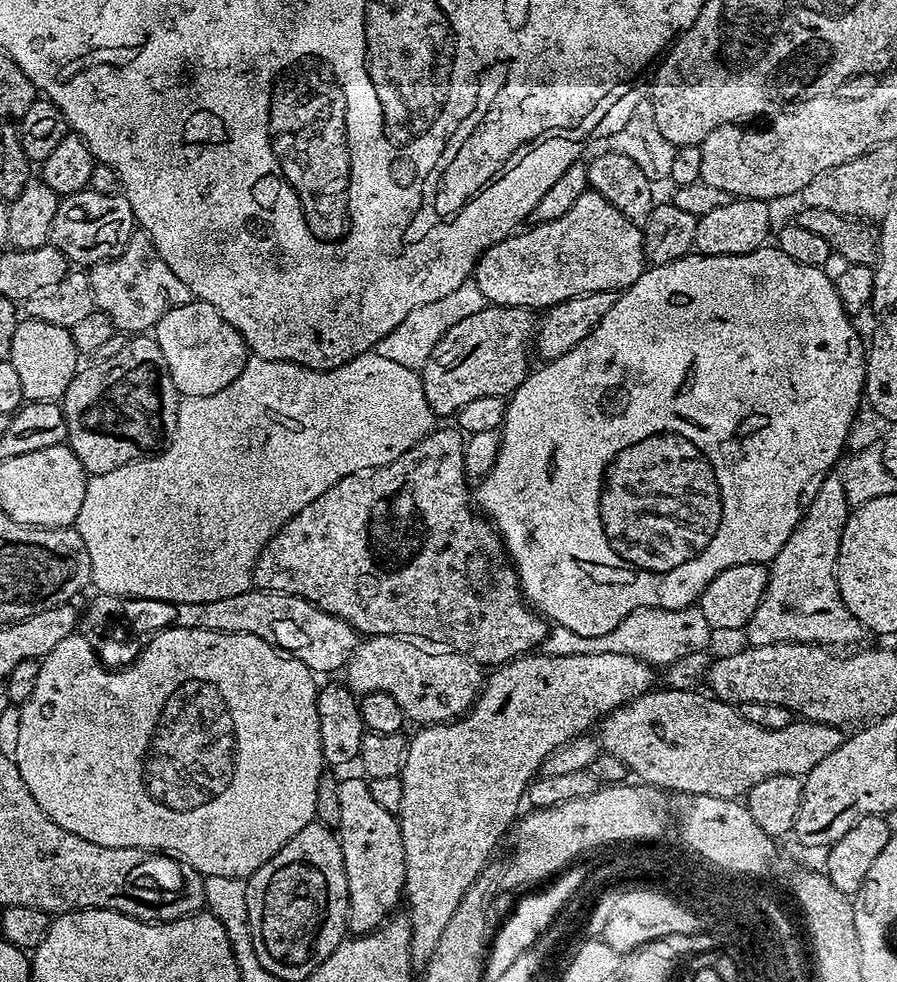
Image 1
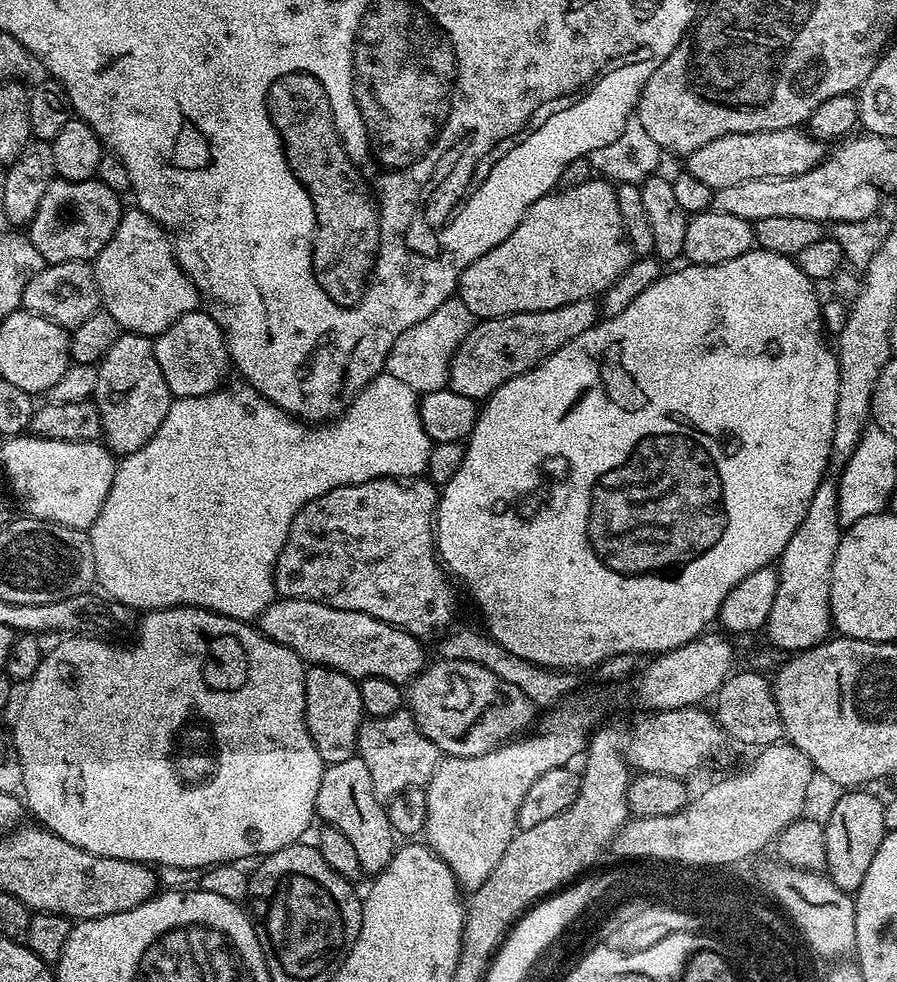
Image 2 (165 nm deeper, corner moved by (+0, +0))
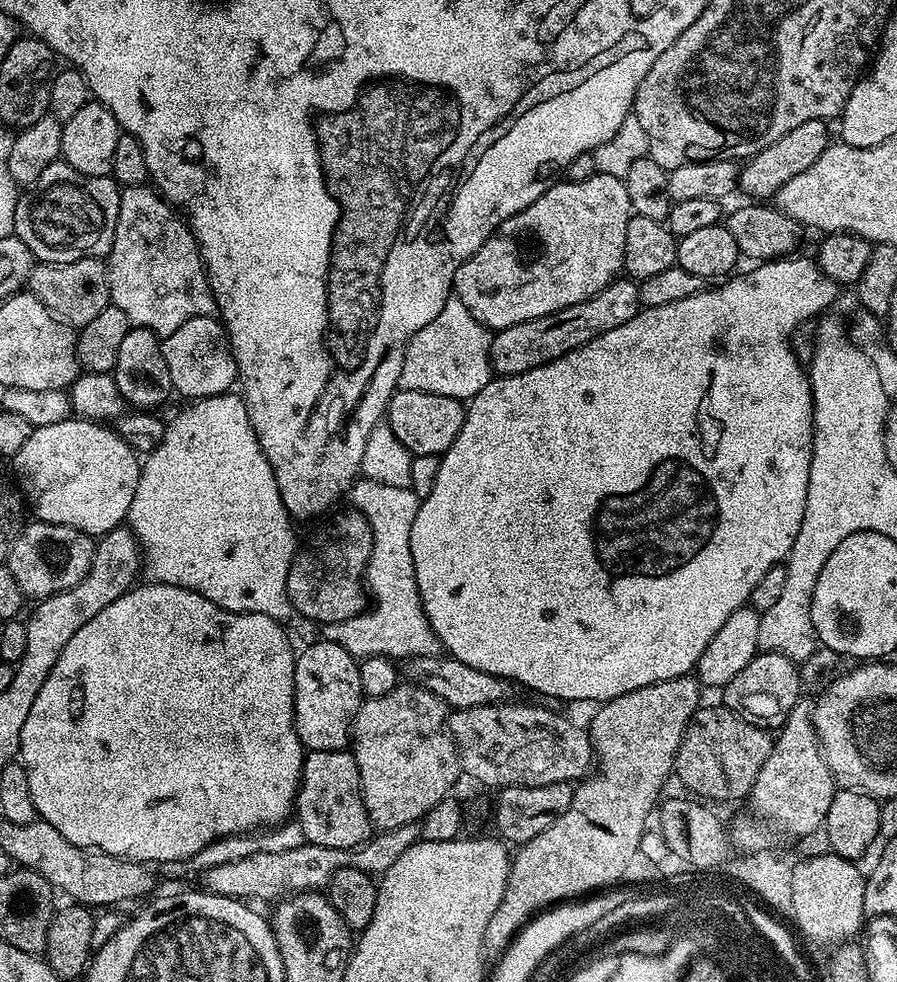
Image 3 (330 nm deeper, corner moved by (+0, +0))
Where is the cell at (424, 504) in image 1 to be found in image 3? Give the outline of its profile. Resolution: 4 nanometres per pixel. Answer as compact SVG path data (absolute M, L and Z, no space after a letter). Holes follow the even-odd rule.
M337 511L325 528L318 529L309 538L308 545L305 548L303 545L292 557L286 578L286 590L293 613L297 617L300 615L308 620L317 620L320 626L354 618L366 607L366 592L362 581L371 556L371 526L362 512L349 511Z

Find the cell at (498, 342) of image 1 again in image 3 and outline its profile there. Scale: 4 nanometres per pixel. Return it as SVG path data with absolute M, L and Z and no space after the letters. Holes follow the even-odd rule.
M617 278L598 290L596 296L574 306L566 306L566 310L501 328L492 337L488 355L493 373L513 376L534 370L546 362L554 362L554 358L562 358L562 354L598 338L598 334L614 330L614 326L622 326L622 322L630 322L630 318L637 316L641 307L639 283L631 278Z

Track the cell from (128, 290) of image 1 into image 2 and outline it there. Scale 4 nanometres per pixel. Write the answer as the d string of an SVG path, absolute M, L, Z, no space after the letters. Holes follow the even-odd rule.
M129 208L129 212L121 211L110 242L96 255L96 281L103 311L111 314L121 330L155 338L178 322L178 318L197 311L202 297L176 261L176 249L168 231L141 208Z

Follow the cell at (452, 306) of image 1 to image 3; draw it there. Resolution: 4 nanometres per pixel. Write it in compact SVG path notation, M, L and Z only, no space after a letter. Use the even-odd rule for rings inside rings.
M450 298L434 322L422 326L404 351L400 388L422 390L426 394L442 394L461 402L473 400L493 379L492 363L488 355L493 333L485 328L462 302Z

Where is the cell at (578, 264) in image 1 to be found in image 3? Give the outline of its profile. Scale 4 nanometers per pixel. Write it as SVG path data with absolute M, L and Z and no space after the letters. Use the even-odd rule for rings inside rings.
M597 174L586 178L586 182L574 182L565 179L564 184L560 183L549 184L547 190L542 194L542 198L530 202L530 206L526 206L526 210L502 221L490 234L490 238L486 238L486 242L482 242L479 250L470 258L466 258L466 262L462 262L462 266L458 266L458 270L452 279L455 299L460 300L462 306L466 306L466 310L470 310L470 314L474 314L474 318L478 318L478 322L482 322L485 328L489 330L509 328L518 322L530 322L534 318L542 318L546 314L566 310L566 306L574 306L578 302L588 300L591 296L596 296L598 290L602 290L611 280L617 279L621 275L624 267L624 251L626 250L626 226L628 220L634 215L623 179L619 176Z

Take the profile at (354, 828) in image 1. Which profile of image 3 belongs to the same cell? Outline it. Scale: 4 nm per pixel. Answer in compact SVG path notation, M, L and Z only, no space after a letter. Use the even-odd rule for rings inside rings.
M351 751L308 752L300 779L294 818L302 826L302 834L307 843L355 850L373 835L374 829L368 821L366 806L360 793L358 766Z

